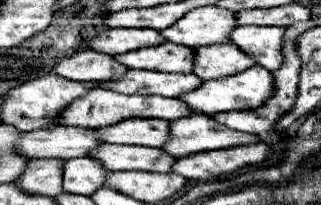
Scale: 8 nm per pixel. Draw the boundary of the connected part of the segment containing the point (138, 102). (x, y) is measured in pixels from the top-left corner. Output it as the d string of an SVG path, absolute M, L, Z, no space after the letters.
M99 89L99 91L89 91L81 99L75 99L63 113L61 113L61 125L75 125L75 127L109 127L113 123L121 123L121 119L167 119L167 121L177 121L181 117L189 117L193 111L181 103L181 99L171 99L171 97L161 97L161 95L123 95L117 91L109 89Z

